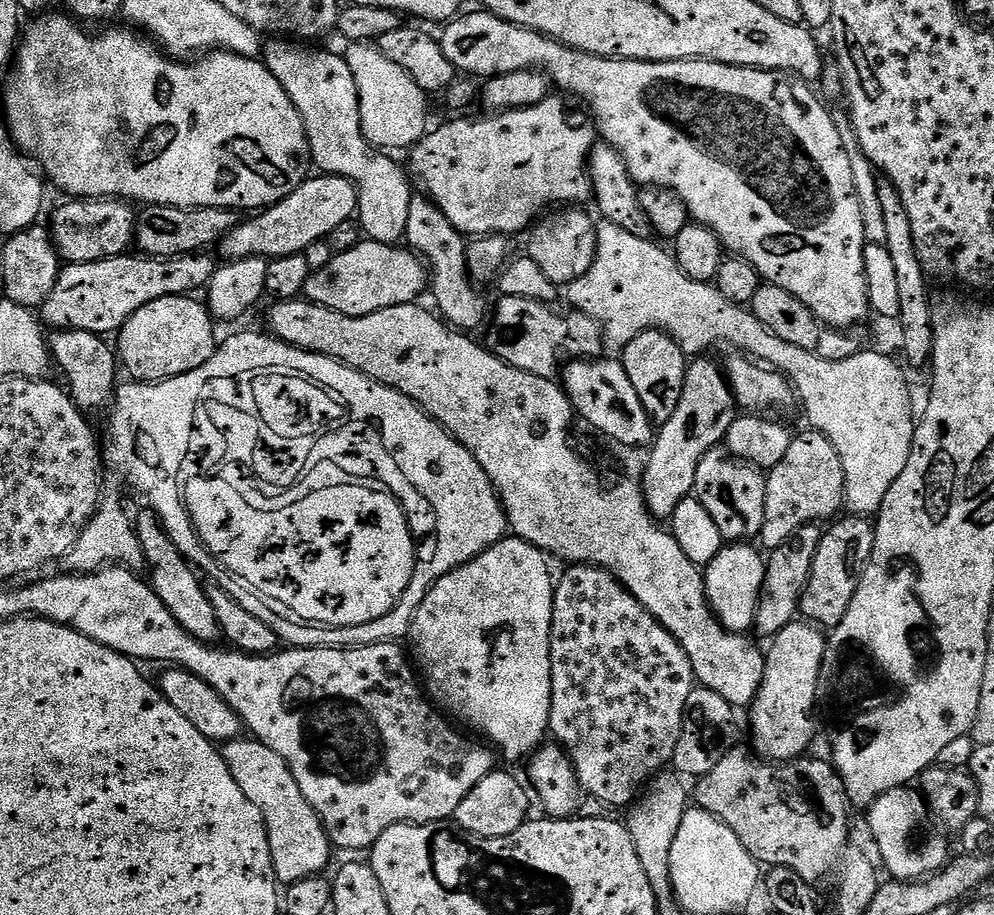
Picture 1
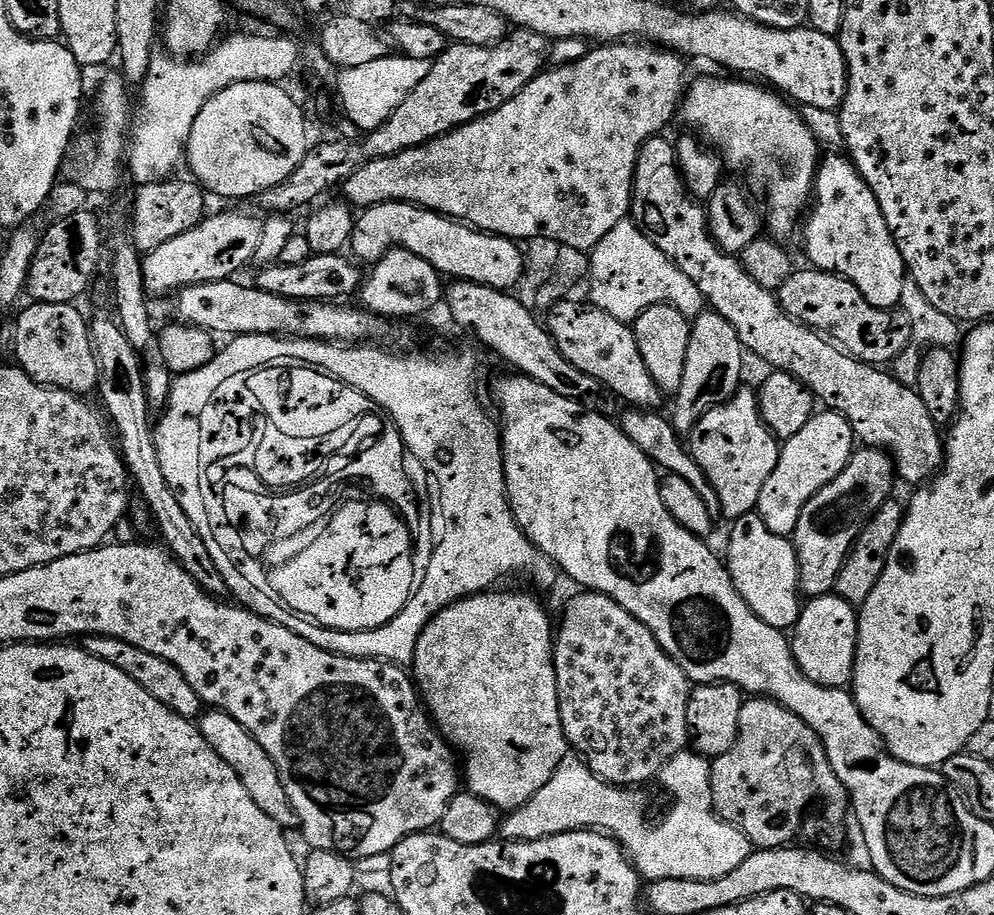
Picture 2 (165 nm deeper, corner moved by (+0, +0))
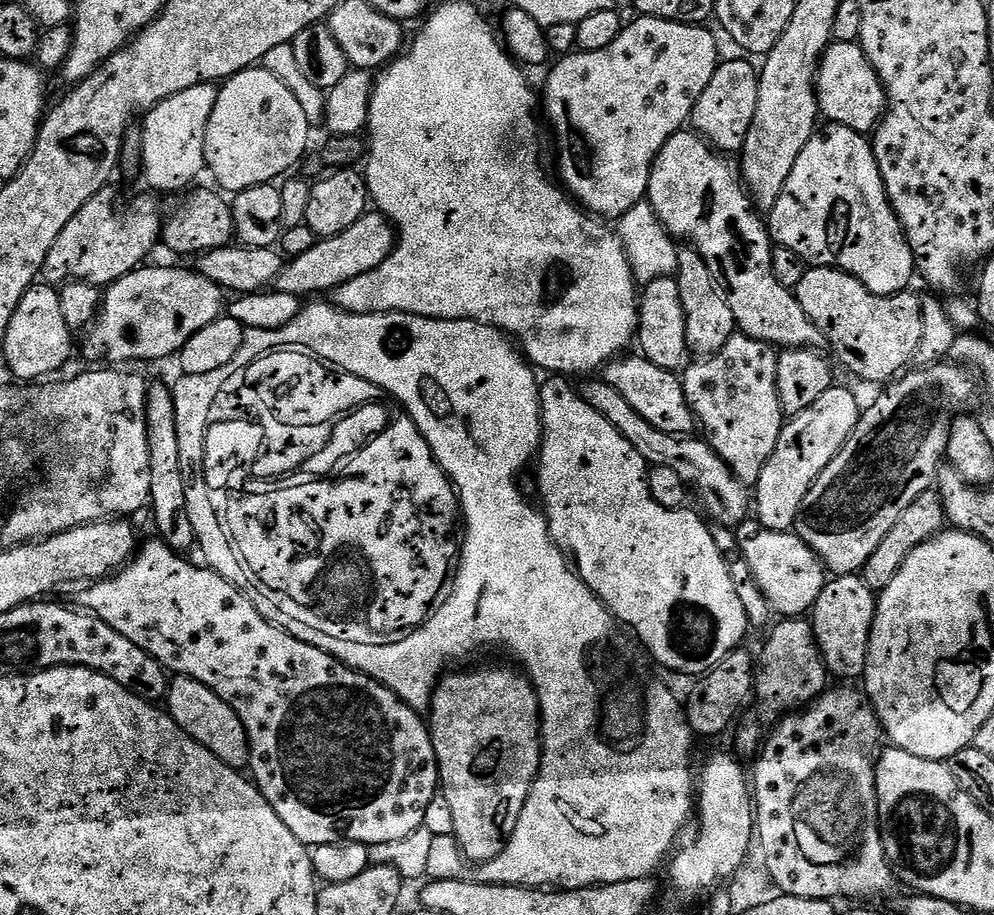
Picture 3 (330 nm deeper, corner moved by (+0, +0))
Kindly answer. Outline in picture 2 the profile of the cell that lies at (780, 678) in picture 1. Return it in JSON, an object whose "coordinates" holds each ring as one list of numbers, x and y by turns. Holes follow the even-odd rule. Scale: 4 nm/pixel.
{"coordinates":[[835,594,811,597,801,607,800,617,790,632,790,643,796,664,814,682,827,688,848,688,858,646,857,609]]}

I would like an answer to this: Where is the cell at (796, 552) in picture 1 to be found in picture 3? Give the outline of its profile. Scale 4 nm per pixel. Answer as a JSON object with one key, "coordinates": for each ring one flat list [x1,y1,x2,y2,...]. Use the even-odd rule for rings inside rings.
{"coordinates":[[939,362,928,367,916,366,905,371,895,382,889,383,883,389,885,392,869,408,867,405,861,411,856,429,806,494,794,529,802,542,806,542,810,550,814,550,814,554,833,577,857,575,870,554,878,550,882,538,890,534,894,522,898,522,898,518,906,514,906,506,910,506,914,498,935,485,936,475,948,455,952,423,967,413,964,411,971,406,976,388,978,392,977,381,975,380,975,384,972,377,973,373,967,367,955,362]]}

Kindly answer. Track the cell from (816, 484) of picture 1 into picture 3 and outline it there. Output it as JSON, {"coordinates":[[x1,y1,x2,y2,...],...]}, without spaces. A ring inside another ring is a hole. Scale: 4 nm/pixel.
{"coordinates":[[834,386,826,390,826,394,810,406,810,410,802,410,802,414,791,417,785,423,778,446,774,446,774,454,770,454,766,466,762,466,762,474,754,485,754,516,760,519,759,527,763,531,787,532,795,529,806,494,856,429,861,411,862,404,856,401,850,389]]}

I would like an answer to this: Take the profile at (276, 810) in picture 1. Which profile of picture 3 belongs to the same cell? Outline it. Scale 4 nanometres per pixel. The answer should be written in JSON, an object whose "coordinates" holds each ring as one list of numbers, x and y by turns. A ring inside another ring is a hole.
{"coordinates":[[176,676,168,686,166,711,183,732,190,734,202,746,206,746,206,750,226,762,226,766,237,770,249,767,252,755,246,730,238,714,234,714,234,710,230,710,230,706,226,706,226,702,222,702,222,698,214,694,214,690,202,686,202,682,189,676]]}

